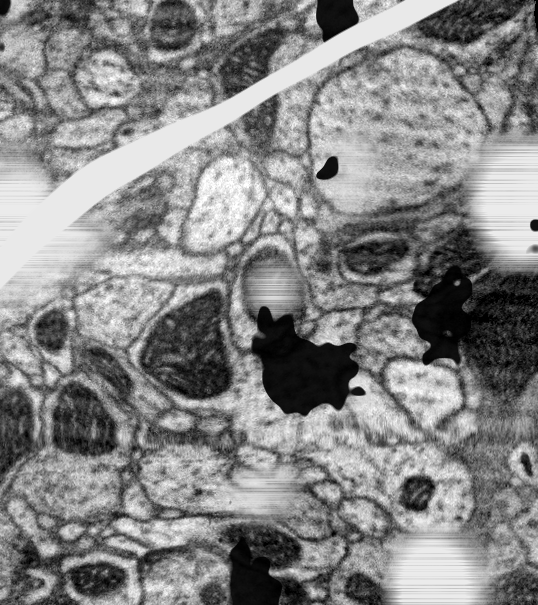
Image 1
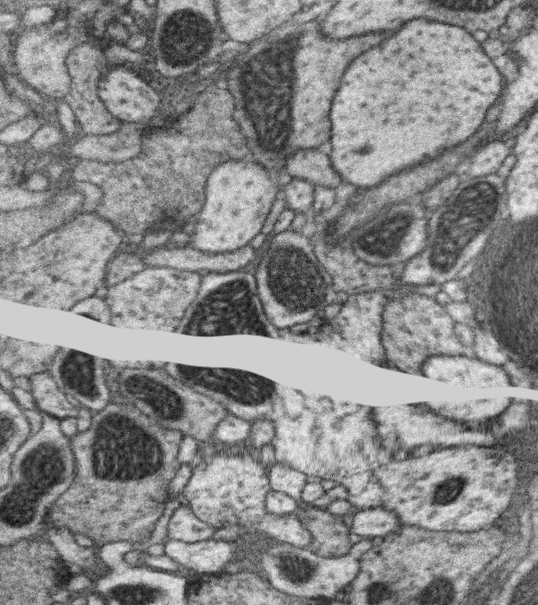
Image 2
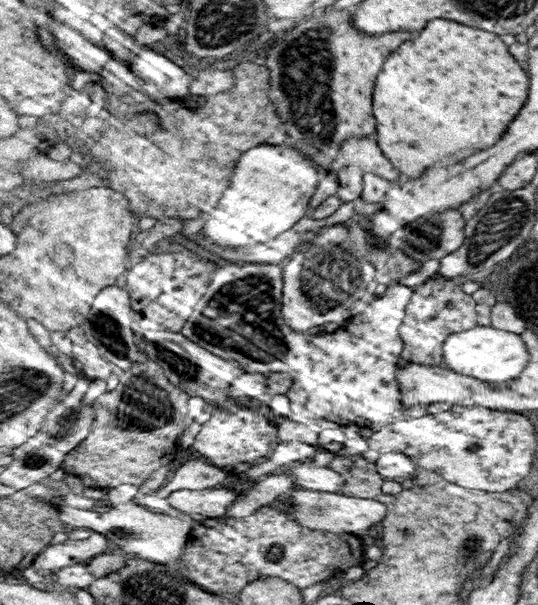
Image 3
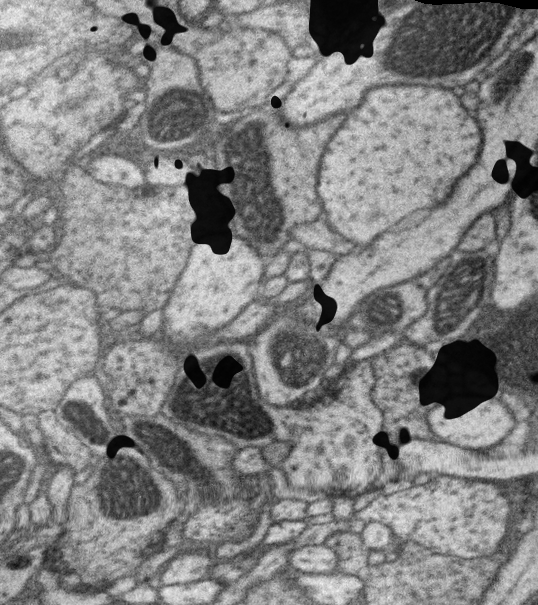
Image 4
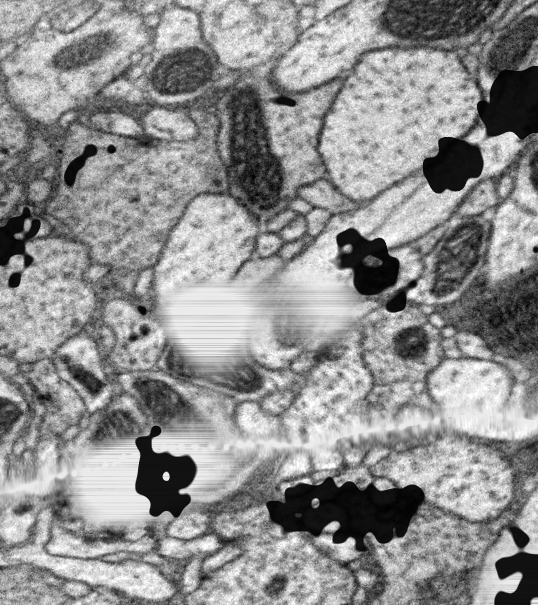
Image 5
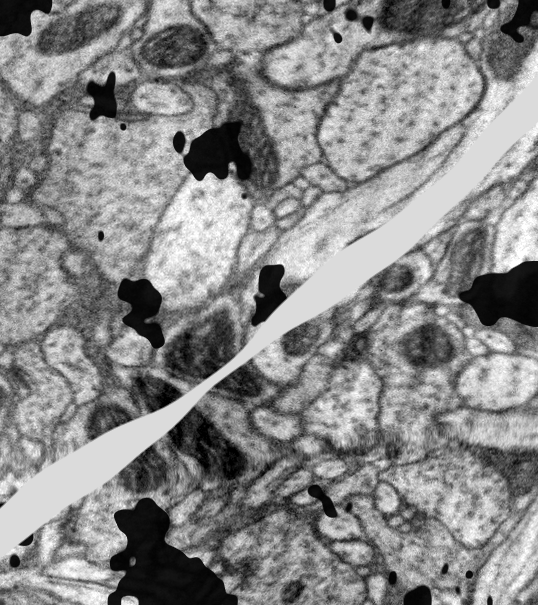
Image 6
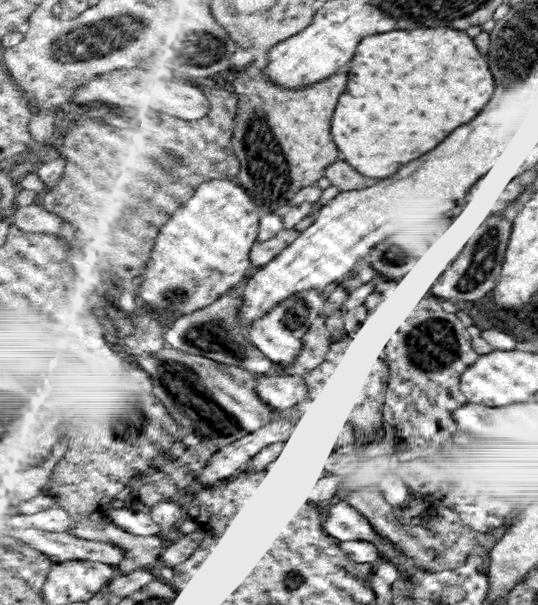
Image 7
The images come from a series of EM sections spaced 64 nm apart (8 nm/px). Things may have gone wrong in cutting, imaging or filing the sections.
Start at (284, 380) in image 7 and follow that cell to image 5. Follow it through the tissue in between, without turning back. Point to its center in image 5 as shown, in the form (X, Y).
(250, 417)

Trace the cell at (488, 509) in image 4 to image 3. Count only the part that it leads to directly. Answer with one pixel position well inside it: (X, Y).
(346, 377)

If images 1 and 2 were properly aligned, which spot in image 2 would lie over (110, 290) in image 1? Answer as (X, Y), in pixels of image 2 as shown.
(142, 283)

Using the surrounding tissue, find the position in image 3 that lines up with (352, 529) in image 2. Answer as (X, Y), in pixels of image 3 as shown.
(378, 472)

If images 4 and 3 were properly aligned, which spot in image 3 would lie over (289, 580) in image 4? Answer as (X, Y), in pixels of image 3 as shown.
(299, 499)

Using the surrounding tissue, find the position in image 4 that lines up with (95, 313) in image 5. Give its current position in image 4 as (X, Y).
(100, 361)

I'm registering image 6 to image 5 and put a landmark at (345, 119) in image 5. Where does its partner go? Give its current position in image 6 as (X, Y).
(345, 111)

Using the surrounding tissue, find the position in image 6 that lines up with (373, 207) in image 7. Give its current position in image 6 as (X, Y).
(355, 206)

